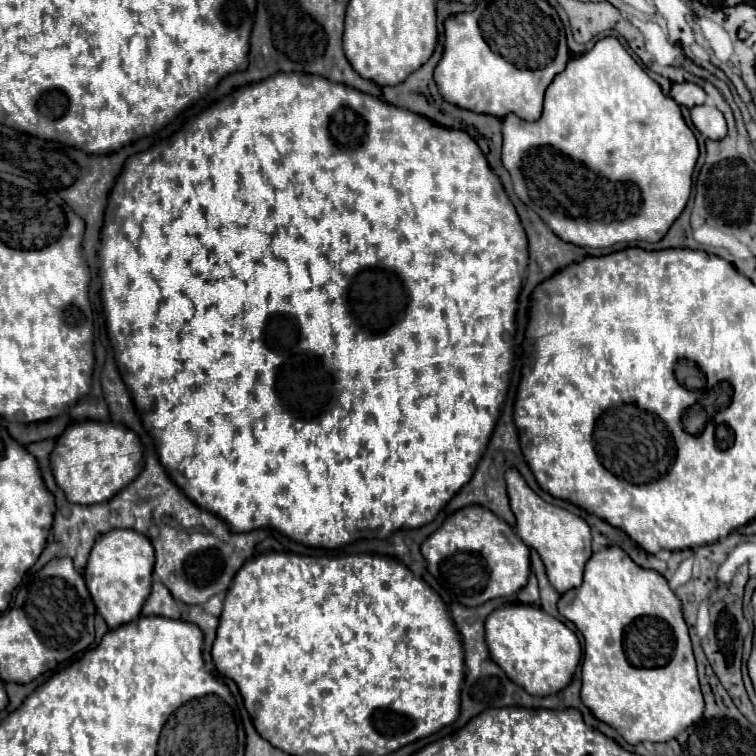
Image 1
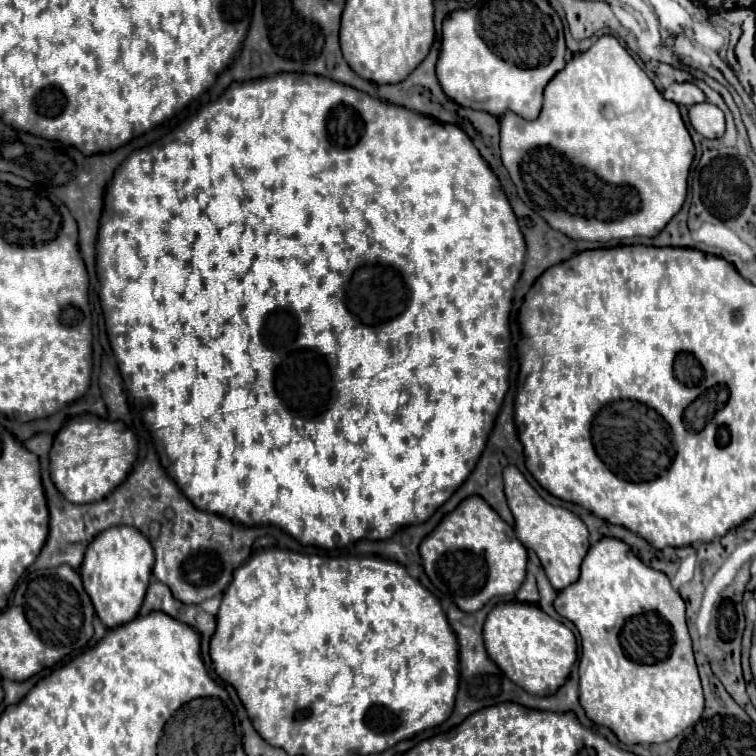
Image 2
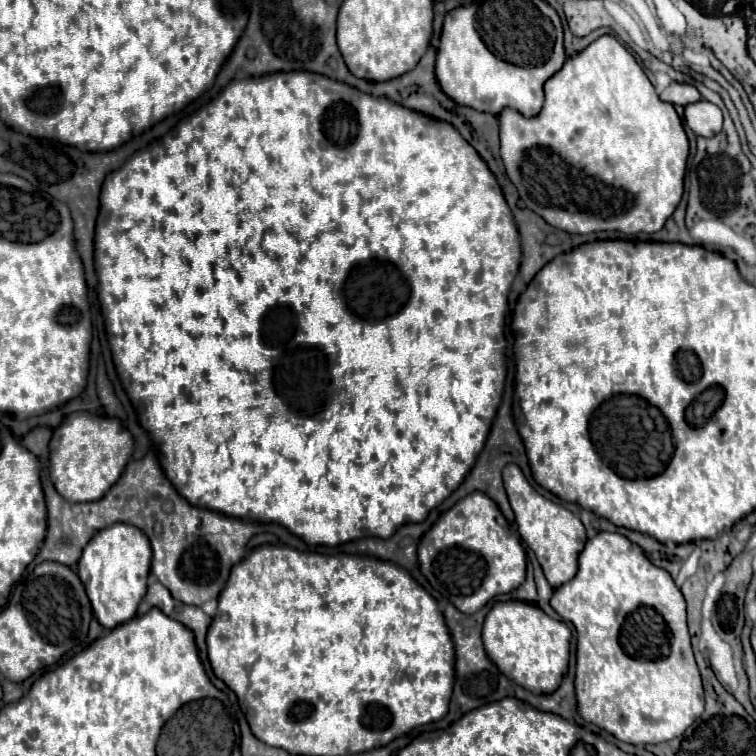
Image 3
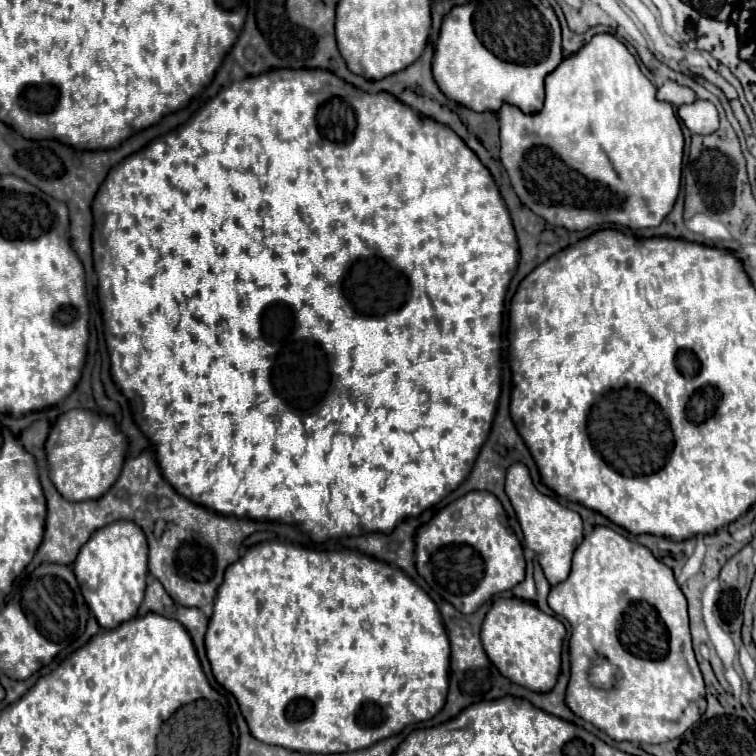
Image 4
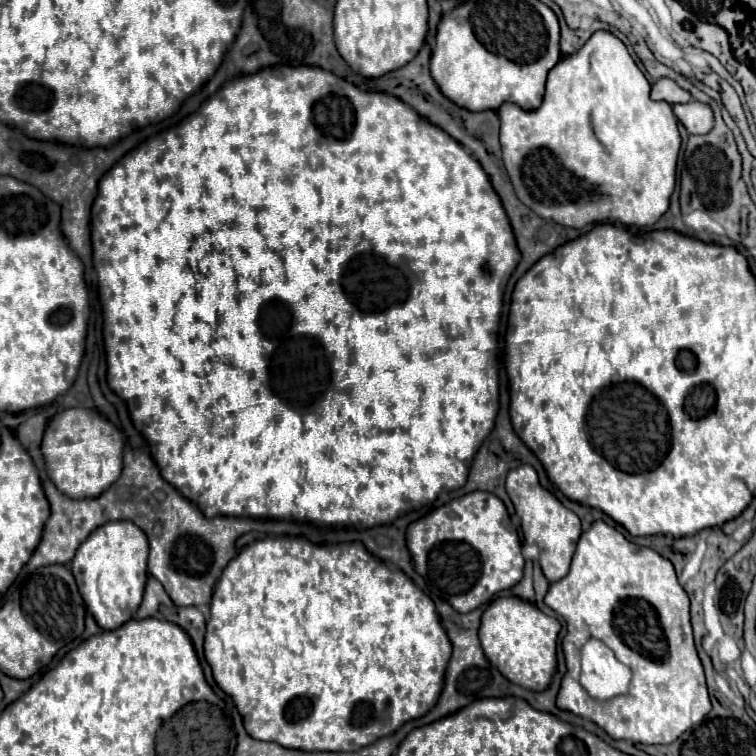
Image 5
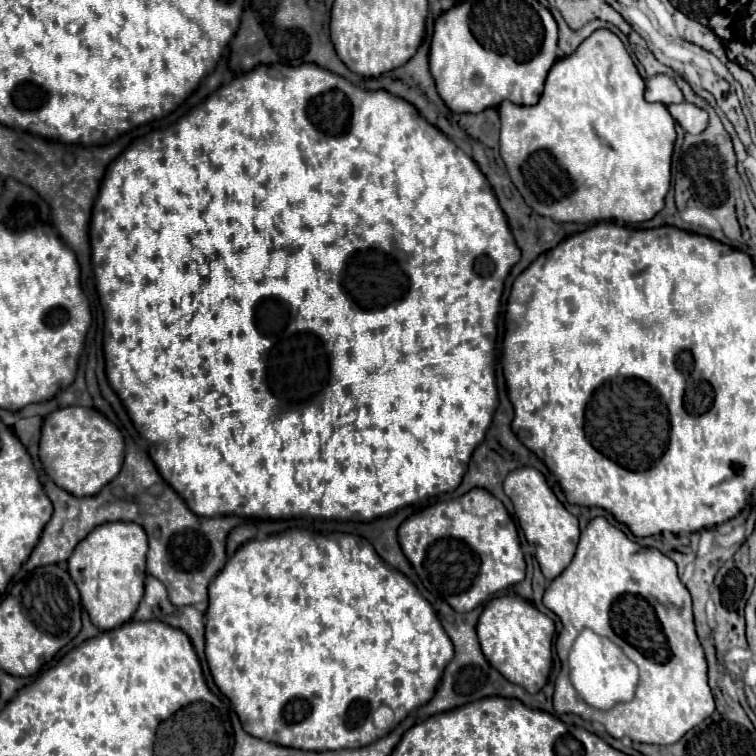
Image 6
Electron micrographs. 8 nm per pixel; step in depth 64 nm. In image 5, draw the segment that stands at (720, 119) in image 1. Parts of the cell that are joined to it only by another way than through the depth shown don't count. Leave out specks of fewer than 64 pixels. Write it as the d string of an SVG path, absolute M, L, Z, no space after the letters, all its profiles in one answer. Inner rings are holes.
M696 100L686 104L676 104L674 114L690 134L708 134L714 128L714 114L708 104Z

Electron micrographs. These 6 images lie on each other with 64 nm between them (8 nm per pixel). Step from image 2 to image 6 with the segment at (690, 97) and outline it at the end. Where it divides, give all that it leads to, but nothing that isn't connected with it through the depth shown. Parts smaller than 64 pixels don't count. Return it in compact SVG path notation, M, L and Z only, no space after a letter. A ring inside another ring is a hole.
M658 74L646 80L646 100L662 102L662 104L676 104L676 102L684 102L684 96L670 76Z

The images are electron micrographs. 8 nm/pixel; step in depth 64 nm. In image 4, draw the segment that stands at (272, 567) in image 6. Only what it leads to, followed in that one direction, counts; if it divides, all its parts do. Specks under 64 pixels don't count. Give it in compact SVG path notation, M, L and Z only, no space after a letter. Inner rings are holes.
M262 542L252 546L238 562L230 564L224 582L218 588L214 602L214 614L206 632L206 654L212 666L214 678L234 694L242 716L254 738L264 744L282 746L304 754L344 754L368 748L380 740L386 740L402 732L408 724L434 718L448 694L448 668L450 668L450 640L442 624L442 616L434 600L400 568L370 558L356 550L318 552L284 542Z

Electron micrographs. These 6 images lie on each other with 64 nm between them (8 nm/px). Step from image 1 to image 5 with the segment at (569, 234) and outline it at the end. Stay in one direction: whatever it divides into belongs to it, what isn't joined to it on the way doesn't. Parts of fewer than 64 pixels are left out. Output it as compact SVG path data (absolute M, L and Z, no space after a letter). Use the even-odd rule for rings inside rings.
M594 32L590 36L590 40L574 54L564 56L550 72L548 72L548 82L546 82L546 94L544 94L544 102L538 110L532 112L524 112L520 106L514 106L510 102L502 104L498 108L498 118L500 118L500 144L502 144L502 160L504 160L504 168L510 176L510 182L516 190L516 196L540 218L546 220L554 220L556 224L562 226L570 226L570 228L584 228L588 224L602 224L602 222L618 222L624 226L652 226L660 220L660 216L668 210L670 206L670 196L676 188L676 160L678 160L678 152L680 152L680 132L678 132L678 120L672 112L672 106L668 102L654 102L650 98L650 82L646 80L646 76L640 72L640 68L636 66L634 58L630 56L628 48L622 44L622 40L618 40L612 32Z

